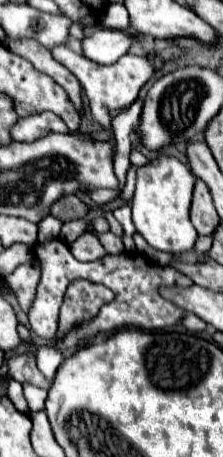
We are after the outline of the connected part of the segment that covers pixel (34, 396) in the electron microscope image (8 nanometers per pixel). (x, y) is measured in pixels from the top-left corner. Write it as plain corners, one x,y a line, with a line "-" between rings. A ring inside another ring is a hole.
23,384
23,392
25,398
29,402
29,410
43,410
45,406
45,398
47,398
47,390
45,388
37,388
33,384

